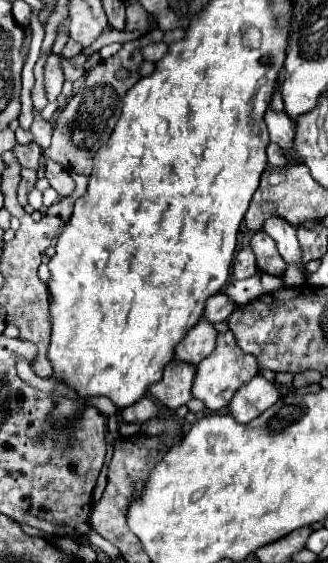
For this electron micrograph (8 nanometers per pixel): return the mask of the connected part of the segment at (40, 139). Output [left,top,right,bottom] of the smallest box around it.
[30,121,52,149]

